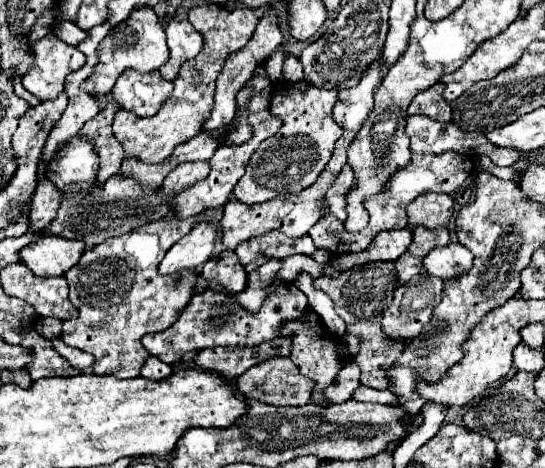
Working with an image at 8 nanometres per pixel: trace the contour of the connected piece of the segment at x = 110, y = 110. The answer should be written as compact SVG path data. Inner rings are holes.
M111 100L95 118L85 122L85 126L81 128L81 136L93 140L95 154L99 156L99 172L97 172L95 186L101 186L111 176L115 176L119 172L121 160L125 156L121 144L117 142L117 138L111 132L115 112L117 112L117 104L113 104L113 100Z

